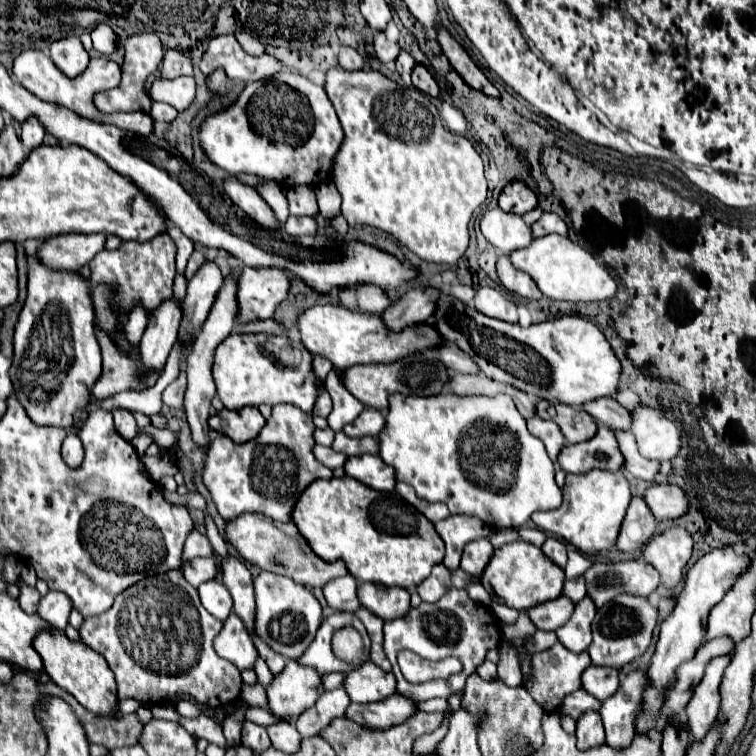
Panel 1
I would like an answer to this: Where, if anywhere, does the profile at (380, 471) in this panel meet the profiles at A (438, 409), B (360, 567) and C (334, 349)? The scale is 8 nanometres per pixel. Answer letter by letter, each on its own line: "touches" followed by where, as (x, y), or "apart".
A: touches (390, 466)
B: touches (368, 486)
C: apart

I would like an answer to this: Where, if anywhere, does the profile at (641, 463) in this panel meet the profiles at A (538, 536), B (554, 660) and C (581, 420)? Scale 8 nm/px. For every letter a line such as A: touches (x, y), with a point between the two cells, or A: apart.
A: apart
B: apart
C: apart

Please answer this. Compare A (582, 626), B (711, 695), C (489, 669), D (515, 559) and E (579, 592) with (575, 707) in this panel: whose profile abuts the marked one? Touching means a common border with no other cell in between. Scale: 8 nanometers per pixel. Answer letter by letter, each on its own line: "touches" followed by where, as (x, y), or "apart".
A: apart
B: apart
C: apart
D: apart
E: apart

